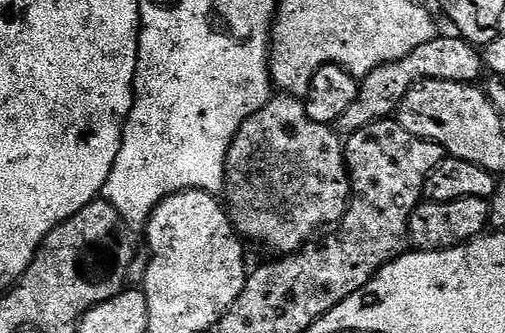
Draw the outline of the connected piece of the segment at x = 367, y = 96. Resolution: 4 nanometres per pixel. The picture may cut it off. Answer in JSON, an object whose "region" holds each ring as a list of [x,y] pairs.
{"region":[[[436,35],[435,39],[417,46],[417,50],[405,54],[405,58],[401,58],[397,62],[389,62],[385,66],[373,70],[368,76],[362,77],[359,80],[357,98],[353,98],[353,106],[349,106],[349,110],[345,110],[345,114],[341,114],[337,125],[338,131],[343,134],[350,134],[361,130],[361,126],[369,126],[375,120],[388,119],[398,109],[399,103],[405,98],[408,90],[414,84],[420,83],[421,78],[423,80],[452,80],[458,84],[470,84],[478,81],[478,76],[484,75],[485,72],[485,65],[480,49],[462,38],[456,38],[454,35],[451,36]]]}

